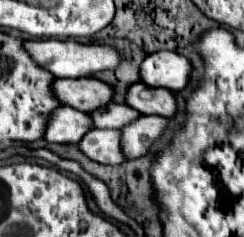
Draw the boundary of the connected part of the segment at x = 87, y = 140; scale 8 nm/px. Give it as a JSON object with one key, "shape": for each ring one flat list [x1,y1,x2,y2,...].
{"shape":[[91,129,83,135,83,139,77,143,79,151,83,151,91,161,103,163,103,165,117,165,125,161,121,157,119,149,119,131,115,129]]}

